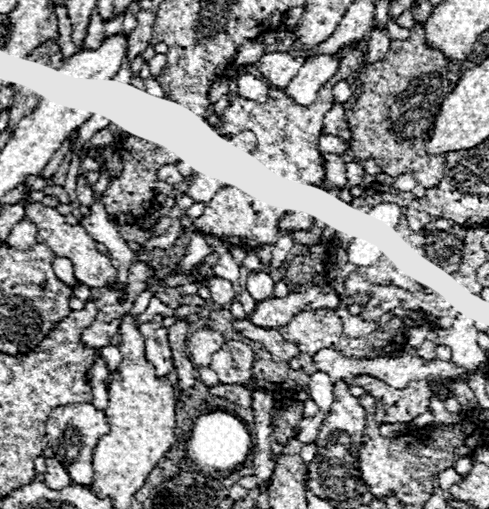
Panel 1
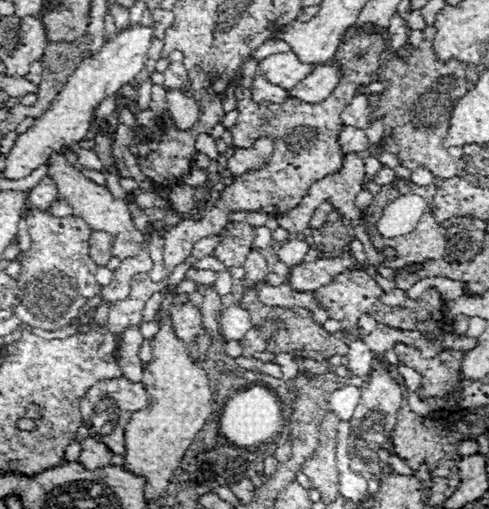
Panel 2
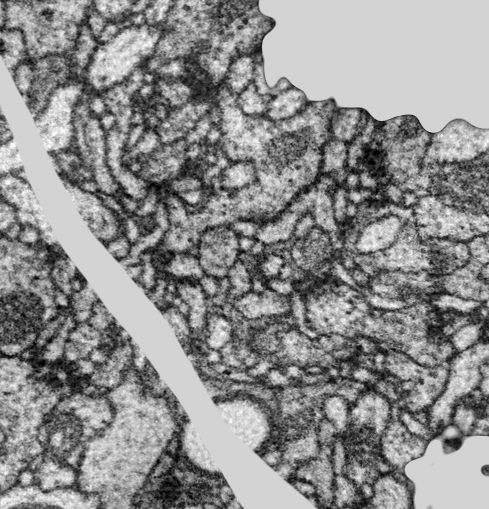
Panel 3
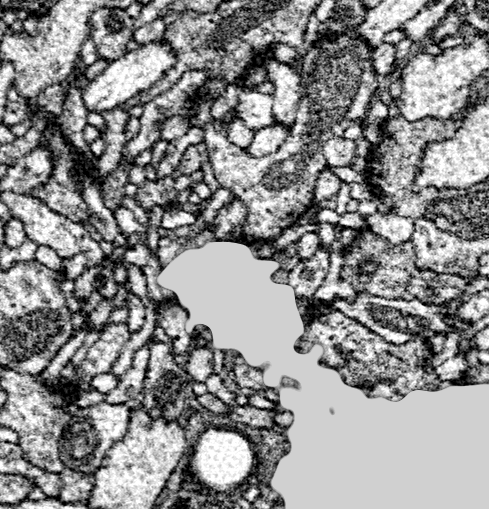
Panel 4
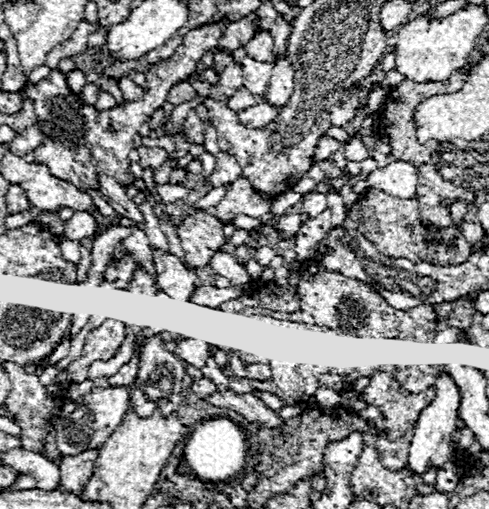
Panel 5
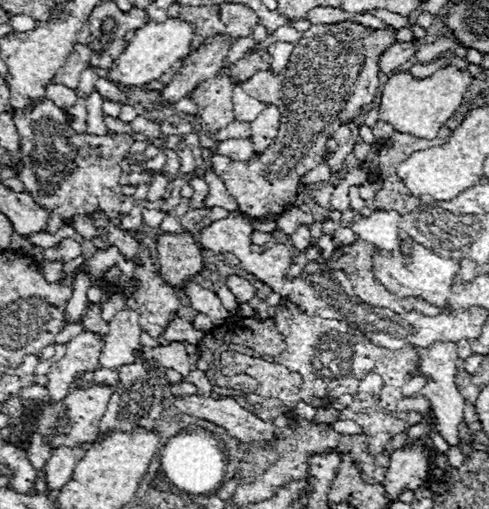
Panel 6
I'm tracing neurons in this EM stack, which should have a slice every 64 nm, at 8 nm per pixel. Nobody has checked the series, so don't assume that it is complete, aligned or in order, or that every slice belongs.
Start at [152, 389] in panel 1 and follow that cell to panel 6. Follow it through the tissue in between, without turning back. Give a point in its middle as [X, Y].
[108, 479]

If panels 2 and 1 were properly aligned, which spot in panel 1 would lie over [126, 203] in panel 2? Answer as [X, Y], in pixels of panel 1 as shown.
[91, 233]

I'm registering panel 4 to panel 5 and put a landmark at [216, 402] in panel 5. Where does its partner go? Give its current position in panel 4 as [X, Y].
[220, 415]

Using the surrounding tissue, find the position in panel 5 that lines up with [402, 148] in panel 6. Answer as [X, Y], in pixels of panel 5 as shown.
[415, 97]

